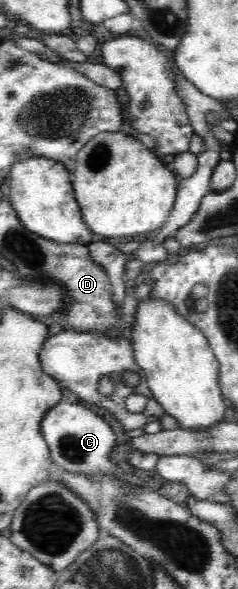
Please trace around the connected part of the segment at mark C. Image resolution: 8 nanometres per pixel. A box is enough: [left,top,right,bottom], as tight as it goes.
[41,400,144,485]

